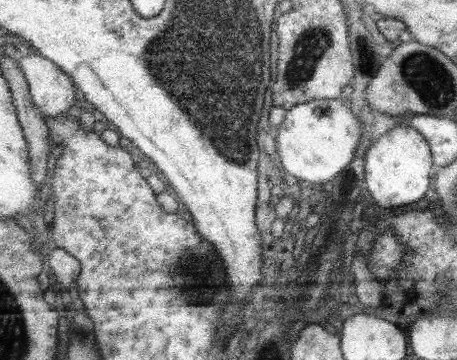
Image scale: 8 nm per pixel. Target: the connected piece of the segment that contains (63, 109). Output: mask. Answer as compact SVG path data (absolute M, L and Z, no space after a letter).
M37 53L17 61L27 80L33 106L40 115L58 116L72 110L76 88L59 66Z

